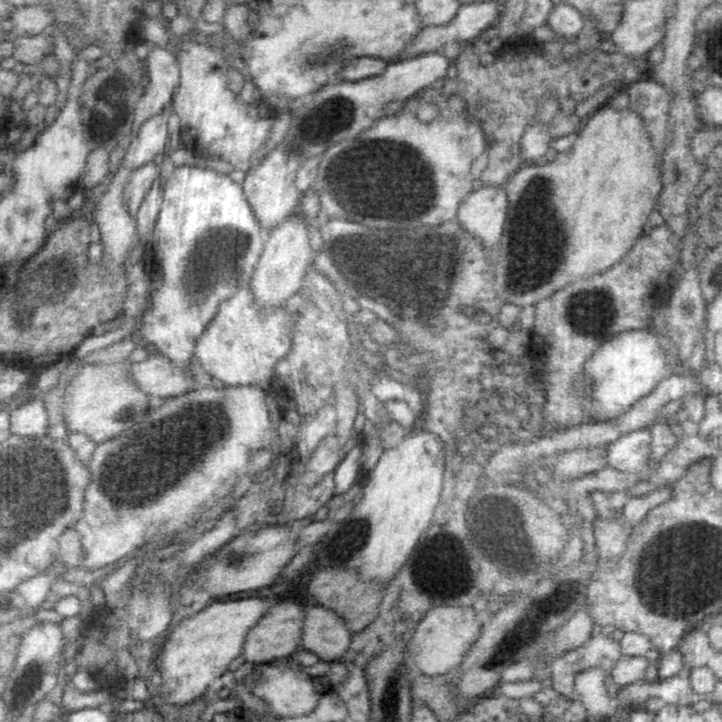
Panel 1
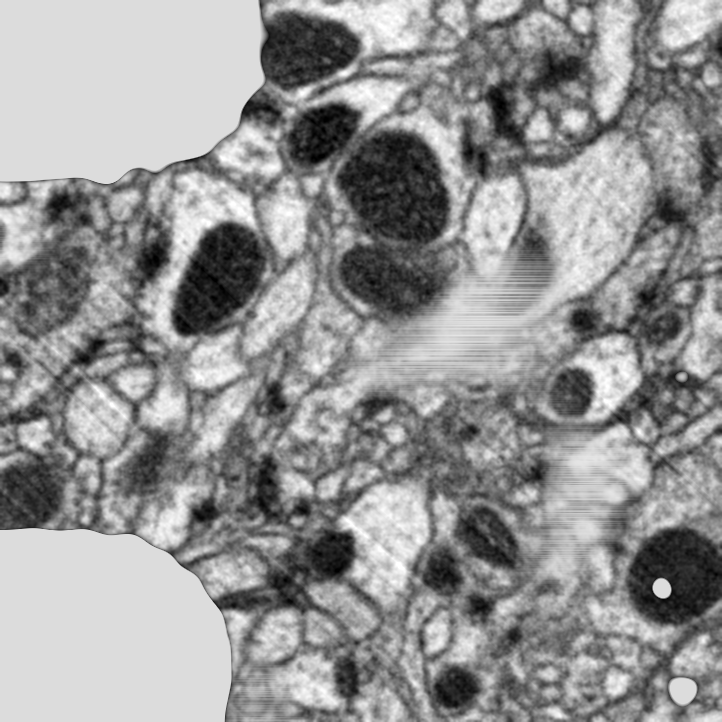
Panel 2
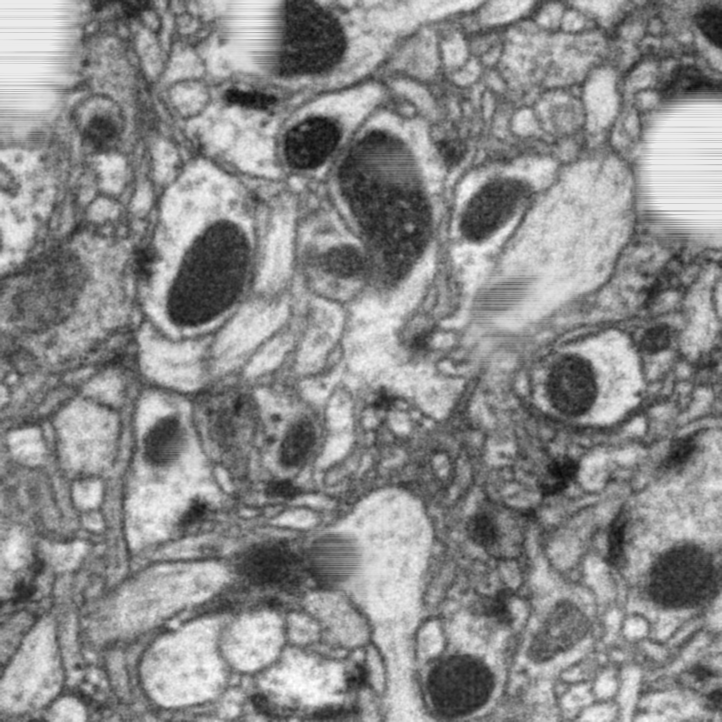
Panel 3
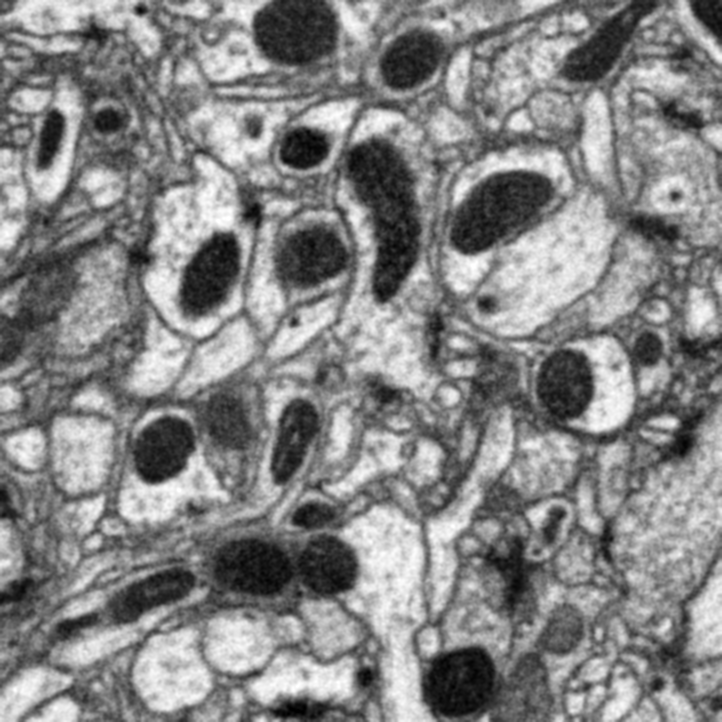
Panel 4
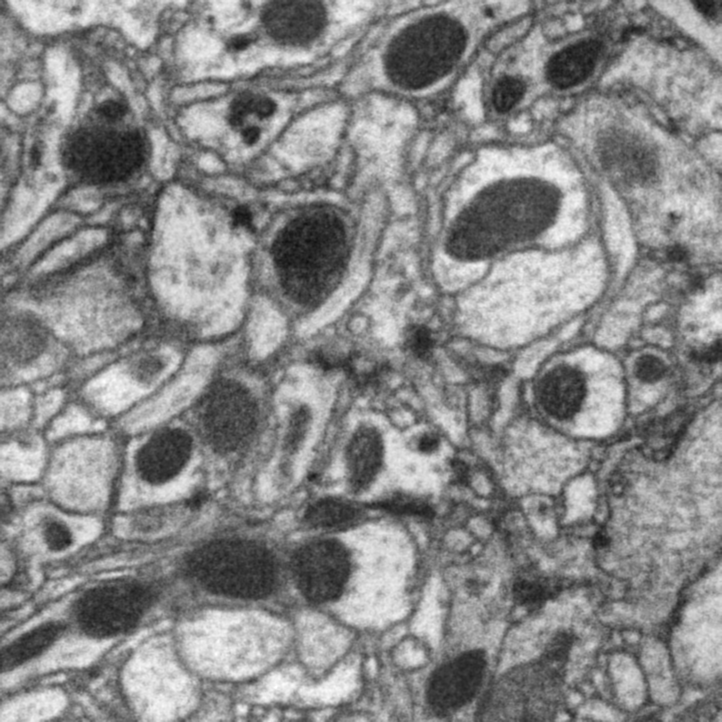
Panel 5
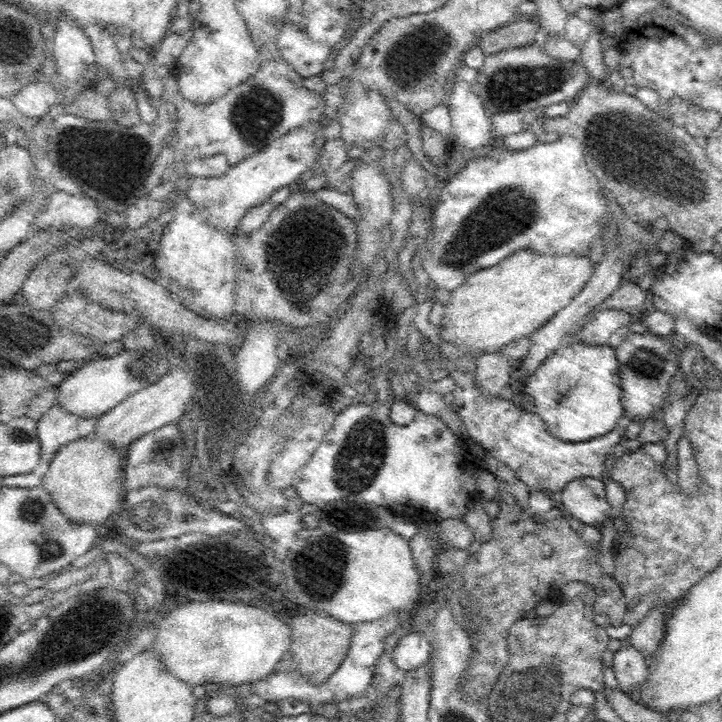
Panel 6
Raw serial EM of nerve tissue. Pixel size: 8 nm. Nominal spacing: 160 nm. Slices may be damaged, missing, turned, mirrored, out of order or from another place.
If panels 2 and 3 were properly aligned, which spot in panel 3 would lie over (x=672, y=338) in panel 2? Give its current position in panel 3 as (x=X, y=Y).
(x=680, y=335)

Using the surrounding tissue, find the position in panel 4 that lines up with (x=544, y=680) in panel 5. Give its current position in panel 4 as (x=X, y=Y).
(x=548, y=679)

